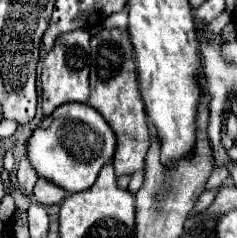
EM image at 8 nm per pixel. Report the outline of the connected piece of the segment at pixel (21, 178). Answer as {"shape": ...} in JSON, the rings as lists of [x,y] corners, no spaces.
{"shape":[[[26,156],[20,160],[16,176],[18,176],[18,188],[24,192],[24,196],[32,198],[32,188],[34,188],[34,184],[36,184],[38,176],[36,176],[36,172],[30,168],[30,162],[26,160]]]}

